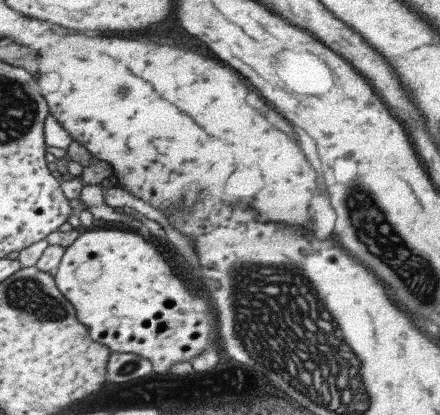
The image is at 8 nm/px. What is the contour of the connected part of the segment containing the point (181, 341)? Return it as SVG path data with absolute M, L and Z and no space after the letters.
M99 229L97 231L90 230L78 234L78 237L67 247L64 248L62 257L51 272L56 290L70 303L70 306L74 308L75 319L84 325L88 330L88 335L92 338L92 341L98 342L101 345L106 345L111 353L130 353L132 355L138 355L144 357L150 361L150 371L155 373L166 373L170 371L170 367L176 362L189 362L190 358L198 356L200 352L207 346L215 347L218 343L217 328L214 317L205 308L204 302L200 302L196 298L196 294L192 294L192 291L186 287L186 283L182 281L172 273L170 265L166 263L166 259L162 257L162 253L146 243L140 234L134 231L127 230L105 230Z

